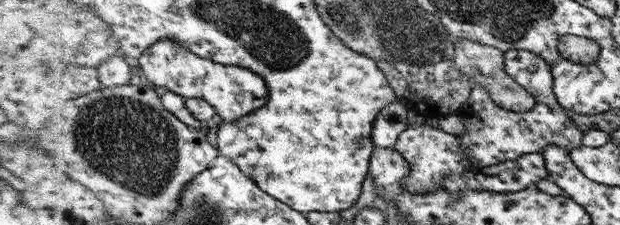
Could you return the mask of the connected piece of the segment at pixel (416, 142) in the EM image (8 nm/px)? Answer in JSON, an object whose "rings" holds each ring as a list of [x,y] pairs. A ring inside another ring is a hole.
{"rings":[[[428,124],[409,125],[404,132],[399,134],[393,148],[405,157],[405,161],[411,168],[401,184],[404,184],[407,191],[412,194],[439,190],[443,186],[443,180],[449,178],[450,174],[463,174],[474,167],[467,159],[467,154],[463,154],[459,137]]]}

